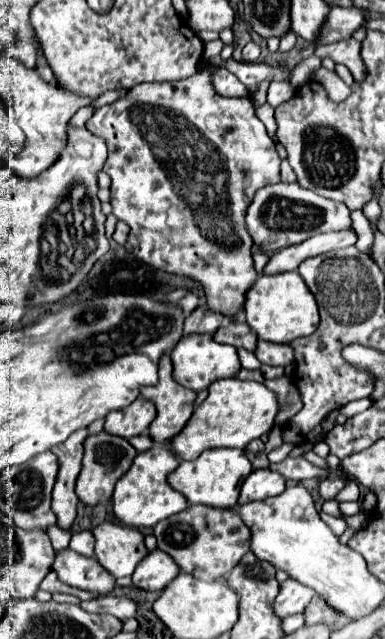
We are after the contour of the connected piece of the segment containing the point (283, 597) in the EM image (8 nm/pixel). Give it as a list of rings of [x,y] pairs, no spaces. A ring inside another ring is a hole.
[[[287,578],[281,584],[281,592],[279,592],[277,600],[275,600],[275,612],[281,618],[303,612],[307,608],[307,604],[313,600],[313,596],[315,596],[313,588],[307,588],[305,584],[301,584],[301,582],[293,580],[293,578]]]

